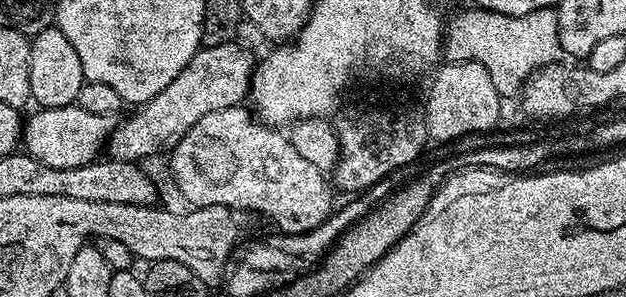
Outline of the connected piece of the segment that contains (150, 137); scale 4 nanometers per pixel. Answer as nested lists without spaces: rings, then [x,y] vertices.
[[[235,41],[220,45],[203,45],[185,63],[181,75],[165,87],[153,99],[138,106],[127,122],[116,124],[111,133],[111,140],[105,146],[105,153],[113,161],[133,161],[143,163],[146,157],[155,157],[158,153],[166,154],[174,149],[181,140],[209,111],[221,111],[230,105],[243,105],[251,92],[251,77],[255,74],[257,57],[245,46]]]

